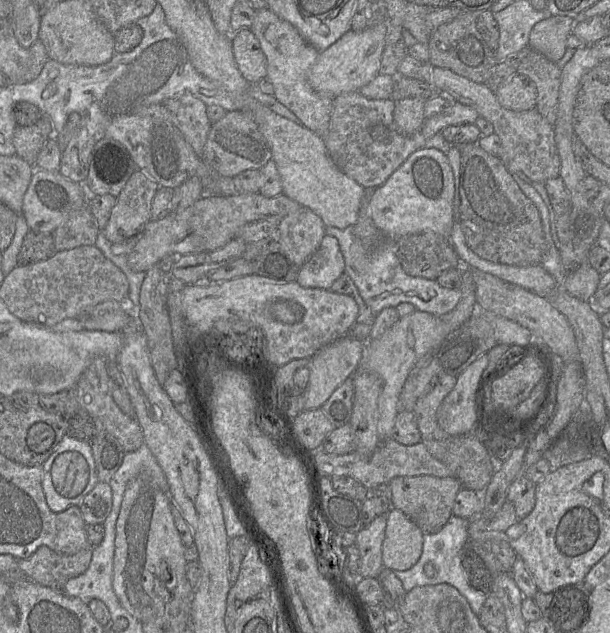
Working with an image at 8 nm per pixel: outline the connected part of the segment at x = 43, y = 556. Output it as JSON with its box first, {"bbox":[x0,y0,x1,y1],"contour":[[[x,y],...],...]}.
{"bbox":[17,547,92,590],"contour":[[[40,547],[30,557],[17,559],[17,570],[26,579],[61,590],[69,579],[83,574],[88,569],[91,556],[92,548],[65,555],[48,547]]]}

